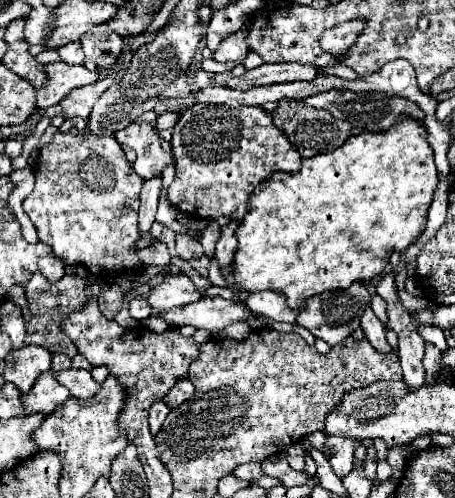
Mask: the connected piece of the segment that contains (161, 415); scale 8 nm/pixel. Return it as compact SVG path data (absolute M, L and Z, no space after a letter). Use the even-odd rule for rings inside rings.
M155 401L151 405L151 409L149 409L149 427L151 427L151 433L153 435L159 433L161 425L163 425L163 421L167 417L167 413L169 413L169 407L163 401Z

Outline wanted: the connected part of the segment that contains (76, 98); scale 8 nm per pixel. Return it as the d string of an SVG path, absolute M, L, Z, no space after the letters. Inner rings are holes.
M123 73L117 75L117 77L107 77L99 83L93 83L93 85L85 85L85 87L79 87L79 89L73 89L73 93L69 93L67 97L67 109L63 111L65 117L83 117L87 119L95 101L113 85L113 83L119 83L123 79Z

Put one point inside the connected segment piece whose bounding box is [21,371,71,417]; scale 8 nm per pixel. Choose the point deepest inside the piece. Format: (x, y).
(47, 394)

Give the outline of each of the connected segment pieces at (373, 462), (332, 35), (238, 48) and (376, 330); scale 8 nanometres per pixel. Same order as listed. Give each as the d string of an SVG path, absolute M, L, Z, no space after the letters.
M369 447L369 449L367 449L367 457L365 457L365 475L367 475L371 481L373 481L375 475L377 475L377 463L379 463L377 453L375 453L373 447Z
M365 19L339 23L321 35L321 49L327 49L327 53L339 57L341 53L347 53L349 47L353 47L353 41L357 41L363 29L365 29Z
M241 27L237 33L233 33L231 37L227 37L217 51L213 53L213 59L219 63L227 63L227 61L235 61L241 63L247 55L249 47L245 45L245 27Z
M367 307L365 313L363 313L363 317L361 317L361 329L363 329L365 337L369 339L369 343L371 343L379 353L385 353L385 355L391 353L391 345L389 345L387 339L385 339L387 327L375 317L375 313L373 313L371 307Z

